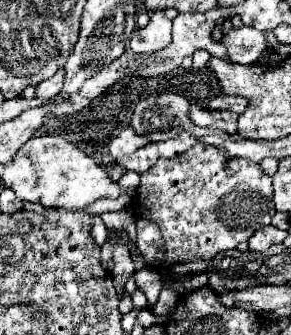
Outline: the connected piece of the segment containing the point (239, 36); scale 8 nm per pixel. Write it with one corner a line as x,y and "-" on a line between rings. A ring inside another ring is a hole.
251,26
233,28
227,36
221,38
221,44
229,50
229,56
235,64
253,64
269,48
265,34

